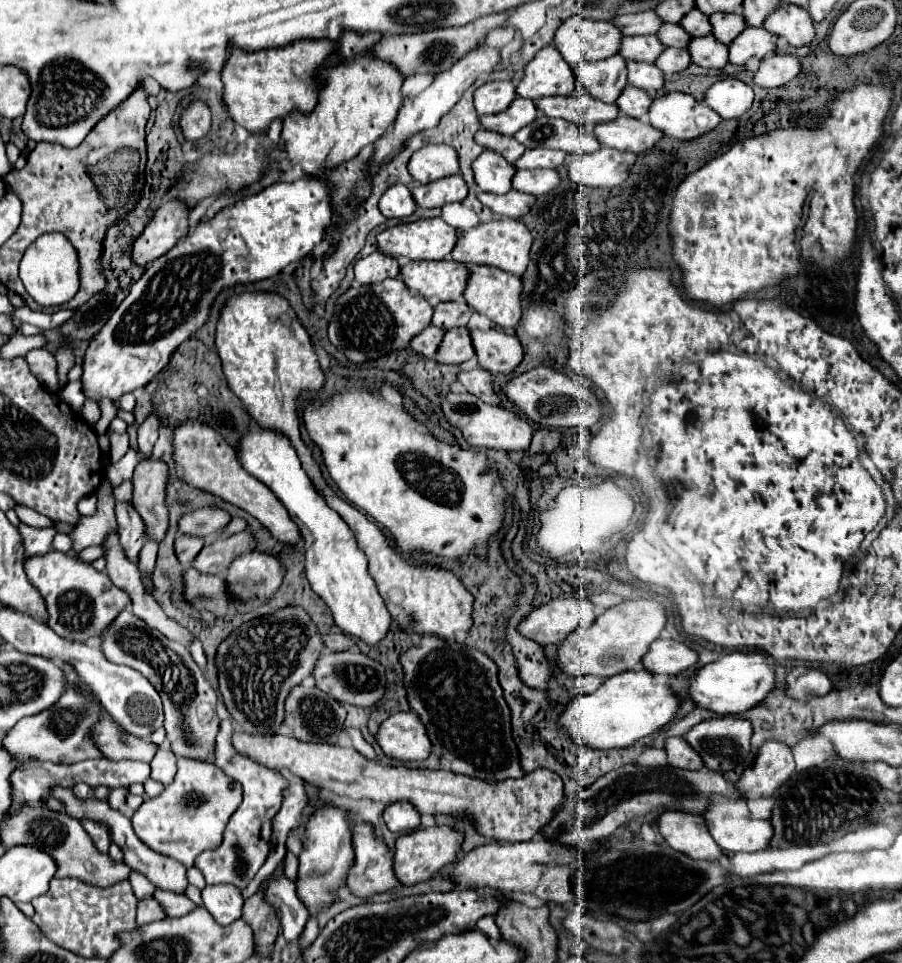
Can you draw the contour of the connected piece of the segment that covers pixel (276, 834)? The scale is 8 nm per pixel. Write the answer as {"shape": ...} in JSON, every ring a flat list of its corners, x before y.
{"shape":[[279,770,279,774,287,780,287,788,283,790,283,806,281,806,279,814,273,818,271,854,269,854,267,862,263,864,263,868,257,872,257,876,249,882,249,886,245,890,241,890,243,900,253,896,259,890,259,884,265,878,265,874,273,874,273,870,281,864,281,860,285,856,285,850,287,850,285,848,285,838,287,838,289,830,303,824,301,816,303,816,303,810,307,806,307,794,305,794,303,780,299,780,289,770]]}

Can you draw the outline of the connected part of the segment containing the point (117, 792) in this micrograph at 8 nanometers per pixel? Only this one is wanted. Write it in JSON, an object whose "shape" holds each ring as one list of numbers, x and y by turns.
{"shape":[[128,787,114,788,109,795,108,804,111,806,111,808,117,810,121,805,126,802,126,797,128,794]]}

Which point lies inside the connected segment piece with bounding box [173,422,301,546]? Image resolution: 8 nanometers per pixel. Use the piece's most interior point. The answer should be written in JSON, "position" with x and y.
{"position":[209,463]}

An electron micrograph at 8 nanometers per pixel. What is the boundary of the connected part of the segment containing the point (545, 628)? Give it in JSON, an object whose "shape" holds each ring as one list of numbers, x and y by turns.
{"shape":[[557,598,527,614,517,630,521,636,539,644,559,644,577,626,591,626,597,614,589,600]]}

